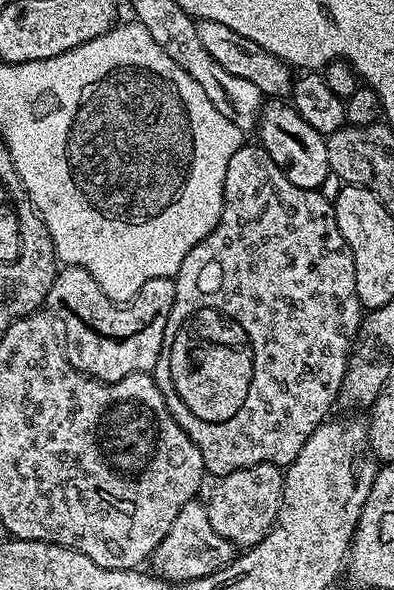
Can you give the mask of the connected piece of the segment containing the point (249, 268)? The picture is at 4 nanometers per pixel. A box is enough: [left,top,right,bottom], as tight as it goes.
[167,145,361,477]

